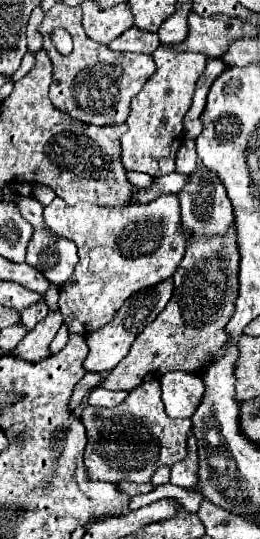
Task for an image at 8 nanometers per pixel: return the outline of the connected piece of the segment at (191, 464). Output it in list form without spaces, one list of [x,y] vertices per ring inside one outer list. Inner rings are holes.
[[[190,445],[190,457],[186,461],[180,461],[172,465],[170,481],[178,487],[184,489],[196,489],[196,471],[198,471],[198,455],[196,455],[196,445]]]

